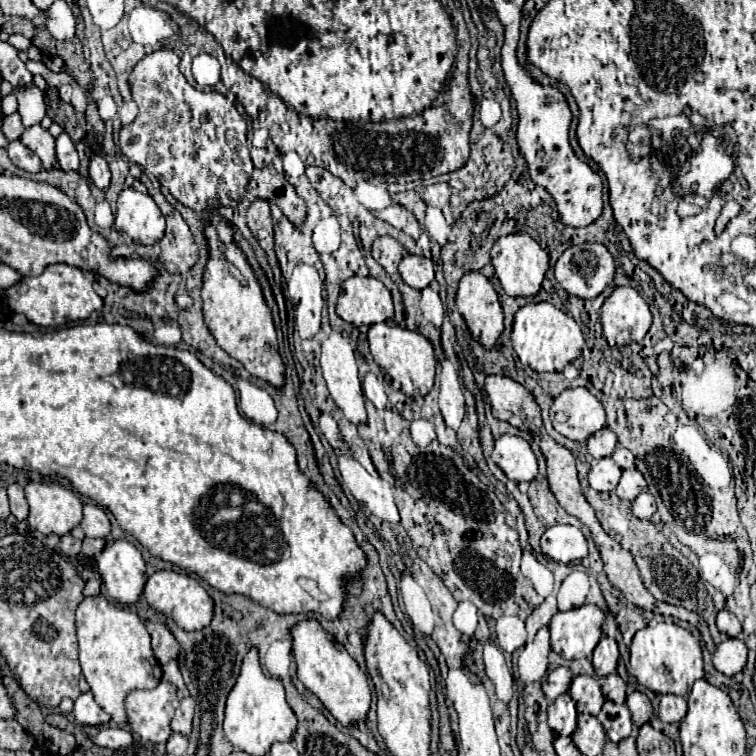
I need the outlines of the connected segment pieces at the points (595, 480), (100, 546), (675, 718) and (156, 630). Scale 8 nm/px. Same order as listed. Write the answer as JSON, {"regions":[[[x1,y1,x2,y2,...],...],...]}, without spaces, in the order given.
{"regions":[[[606,456,592,462,592,468,588,472,588,482,598,492,610,492,616,488,620,476,622,476,622,470,614,464,612,458]],[[84,538,82,552,86,556,96,556,96,554,100,554,104,550,104,546,106,546,106,540,104,538]],[[664,694,660,696,660,708,658,708,658,718,668,724,676,724,686,716,686,698,674,696,674,694]],[[146,622,146,628,152,636,152,652,156,660,162,666,168,664,170,660,176,660,180,654,180,646,176,644,176,638,172,636,172,632,168,632,164,624,154,624,154,622]]]}

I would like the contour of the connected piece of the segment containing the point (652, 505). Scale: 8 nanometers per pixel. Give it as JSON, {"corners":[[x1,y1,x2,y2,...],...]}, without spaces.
{"corners":[[650,492,638,494,638,496,634,498,634,502,632,502,632,512,634,512,638,518,650,520,652,514,656,512,656,500,654,500,654,496,652,496]]}

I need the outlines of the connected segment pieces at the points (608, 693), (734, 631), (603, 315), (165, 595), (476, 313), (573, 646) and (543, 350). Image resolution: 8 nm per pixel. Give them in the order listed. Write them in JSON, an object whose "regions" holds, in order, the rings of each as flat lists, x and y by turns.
{"regions":[[[612,672,604,678,602,692,608,700,612,700,616,704,624,704,624,700,626,700,626,682,616,672]],[[720,610,720,612,718,612,718,616,716,616,716,626,718,626,718,630,720,630,724,636,728,636,728,638,736,638,736,636,742,632,742,626,740,626,738,618,736,618,732,612,728,612,728,610]],[[614,288,600,308,600,323,608,344,614,348,640,342,650,324,652,314,644,298,634,288]],[[160,570,160,572,152,574,146,582,144,598,150,604,150,608,164,614,166,618,172,618,182,630,188,630,188,632,206,628,214,614,214,600,200,586,200,582,188,574,180,574,180,572,172,572,172,570]],[[468,272,460,280,456,306,472,338,486,350,494,350,504,332,504,316,492,282,480,272]],[[592,604,554,614,548,624,552,650,566,660,580,660,590,656,600,640,602,622,604,612]],[[538,302,520,308,514,316,510,338,520,362,528,364,534,372,562,372,562,368,574,362,584,348,584,336,578,322,550,302]]]}

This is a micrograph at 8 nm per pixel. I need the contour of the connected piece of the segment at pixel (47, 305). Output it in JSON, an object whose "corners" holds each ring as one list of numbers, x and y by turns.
{"corners":[[50,264,40,276,22,278,6,290,6,298,14,312,26,314,26,318,38,326,64,326,66,322,86,320,92,312,102,310,102,298,96,294,94,284,84,278,80,268,68,264]]}

